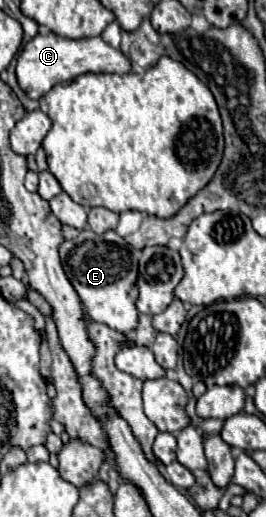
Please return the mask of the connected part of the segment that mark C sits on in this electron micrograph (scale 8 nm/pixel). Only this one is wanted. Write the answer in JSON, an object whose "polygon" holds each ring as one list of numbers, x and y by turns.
{"polygon":[[56,34,46,36,34,36,24,50,18,56,16,64,16,78,20,88,26,92,28,98,42,98,54,84,74,80,80,74,86,72,116,72,126,74,130,72,130,60,110,44,106,44,102,38,84,38,84,40,68,40]]}

